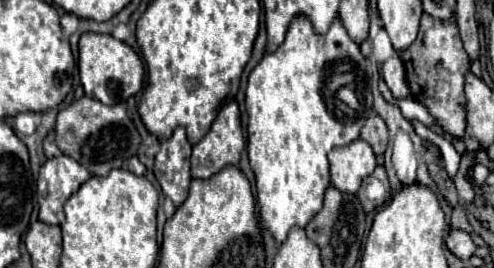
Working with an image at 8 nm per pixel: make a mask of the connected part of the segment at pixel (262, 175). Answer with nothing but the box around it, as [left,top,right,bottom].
[246,17,372,247]

